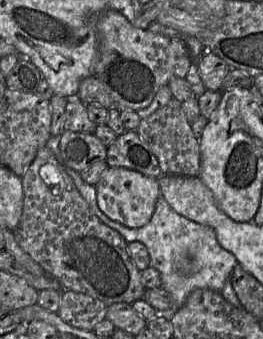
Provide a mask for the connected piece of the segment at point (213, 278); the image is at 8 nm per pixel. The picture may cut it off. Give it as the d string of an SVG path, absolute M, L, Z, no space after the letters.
M52 135L48 140L46 146L50 148L50 150L54 153L56 159L61 163L65 171L72 178L78 192L80 193L82 198L87 202L93 213L105 225L118 231L124 237L127 243L138 241L146 246L150 256L150 266L157 269L161 278L161 287L164 288L166 291L168 291L172 297L172 307L168 311L158 312L158 313L165 316L169 316L170 319L171 315L184 304L186 298L195 289L206 288L206 289L211 289L213 291L221 292L221 290L224 287L225 281L228 278L230 278L233 268L238 264L238 262L235 256L231 252L225 250L218 243L216 233L211 227L201 225L197 222L189 220L186 217L178 214L161 196L156 202L155 210L151 220L143 227L129 228L116 221L111 220L98 207L95 187L93 185L84 182L79 172L73 170L72 168L70 168L65 164L59 148L59 141L60 141L59 136Z

